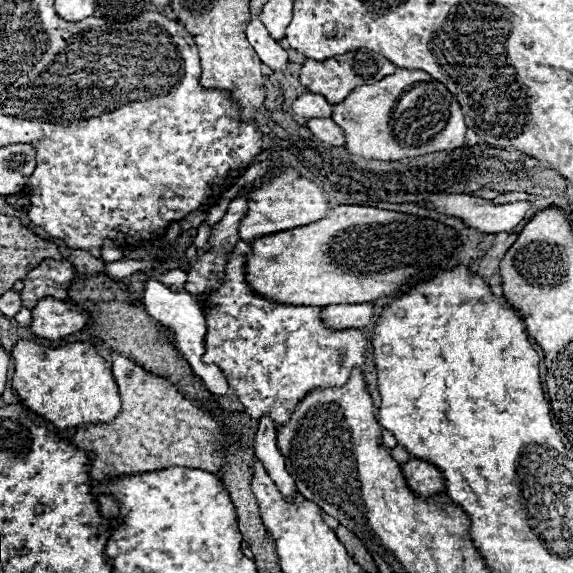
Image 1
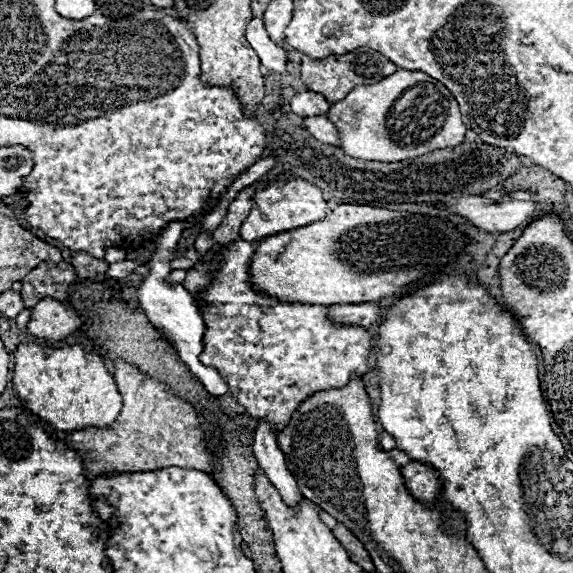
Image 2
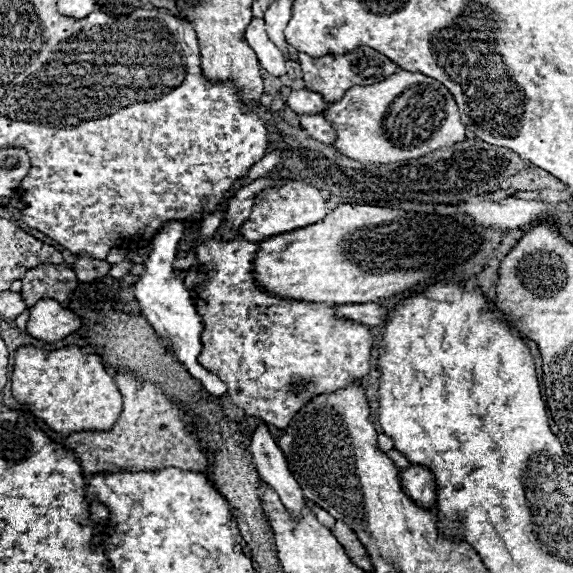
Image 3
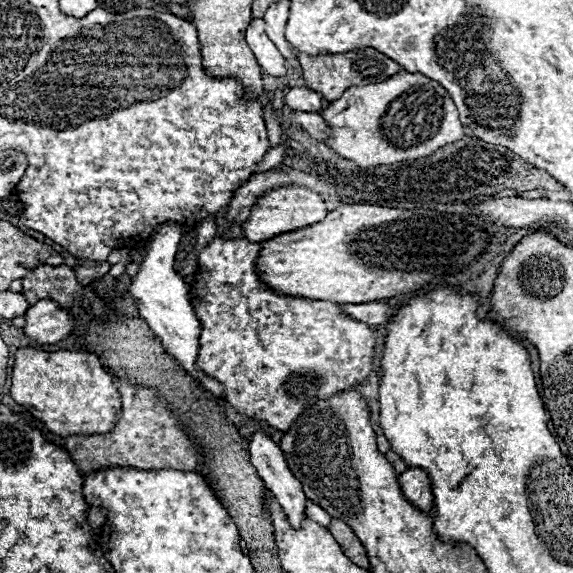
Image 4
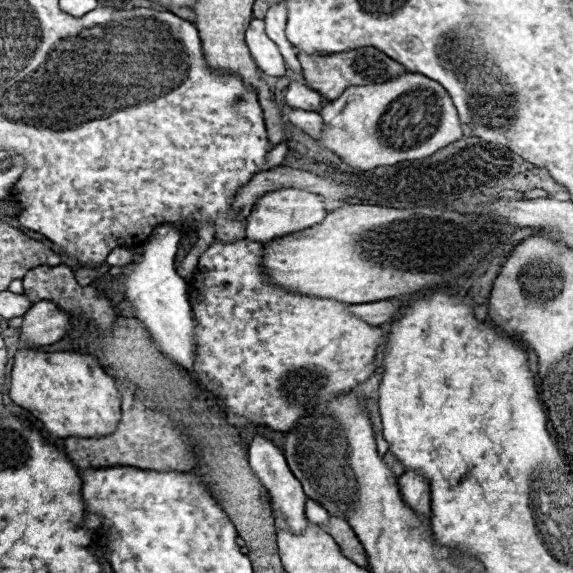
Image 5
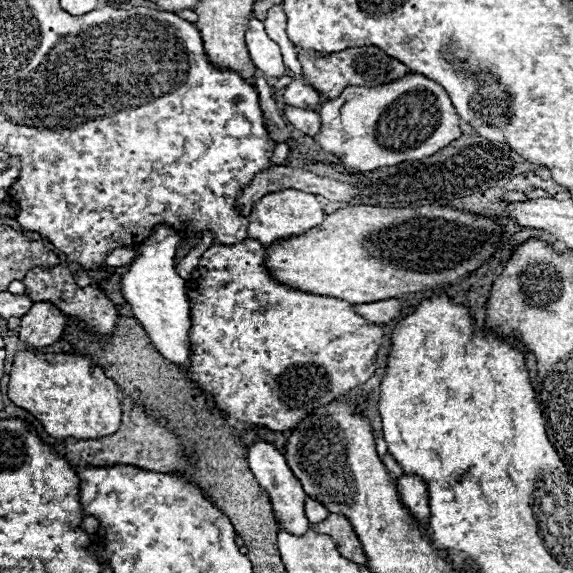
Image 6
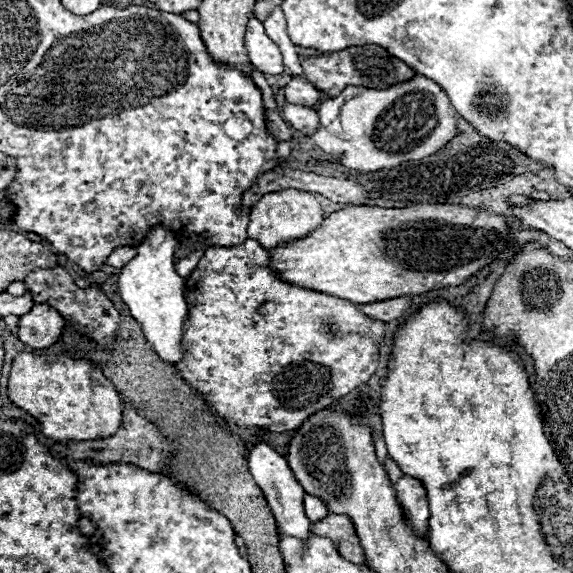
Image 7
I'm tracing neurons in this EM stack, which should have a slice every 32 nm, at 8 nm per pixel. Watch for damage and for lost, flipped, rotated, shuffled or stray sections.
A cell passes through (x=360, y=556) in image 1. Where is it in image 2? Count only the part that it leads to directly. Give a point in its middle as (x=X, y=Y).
(x=357, y=553)

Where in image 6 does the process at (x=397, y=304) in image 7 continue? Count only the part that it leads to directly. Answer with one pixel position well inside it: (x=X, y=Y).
(x=381, y=312)

